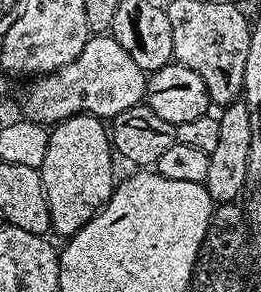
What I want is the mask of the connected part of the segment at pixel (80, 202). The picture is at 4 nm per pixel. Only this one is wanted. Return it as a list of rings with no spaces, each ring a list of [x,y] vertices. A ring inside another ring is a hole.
[[[70,116],[50,128],[48,150],[40,171],[53,235],[75,236],[110,201],[116,187],[114,160],[107,125],[99,117]]]

